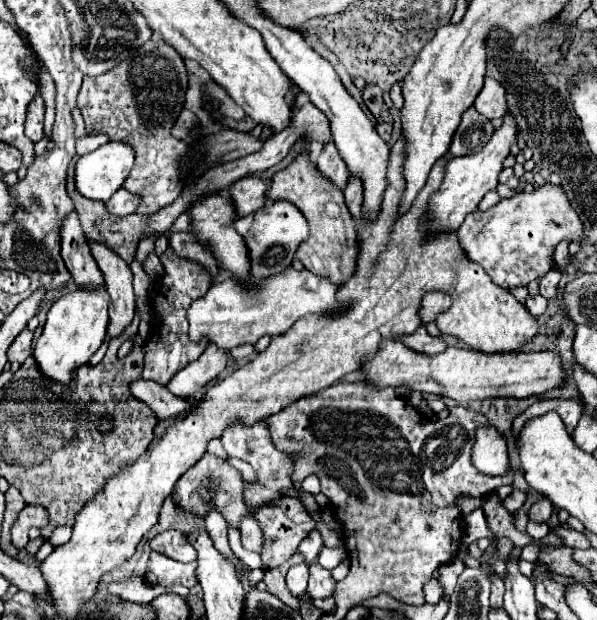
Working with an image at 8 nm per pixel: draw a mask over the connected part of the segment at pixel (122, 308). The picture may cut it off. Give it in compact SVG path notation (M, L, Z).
M86 238L92 250L94 260L98 262L98 268L104 274L106 290L110 296L110 324L108 324L108 336L116 338L126 324L134 318L134 290L132 290L132 272L130 266L114 254L106 244L94 242Z

